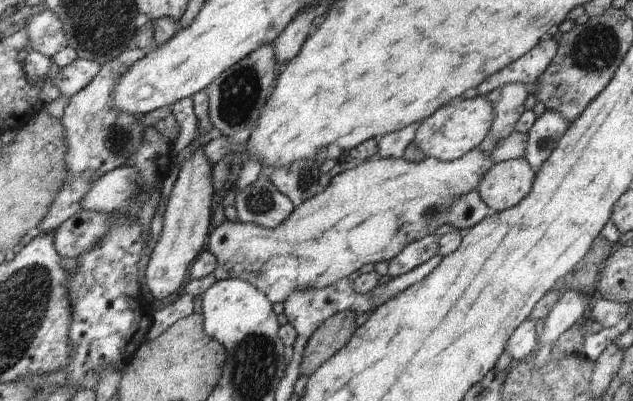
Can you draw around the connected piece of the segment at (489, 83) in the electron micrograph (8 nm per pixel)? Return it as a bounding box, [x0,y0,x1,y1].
[478,39,559,97]

